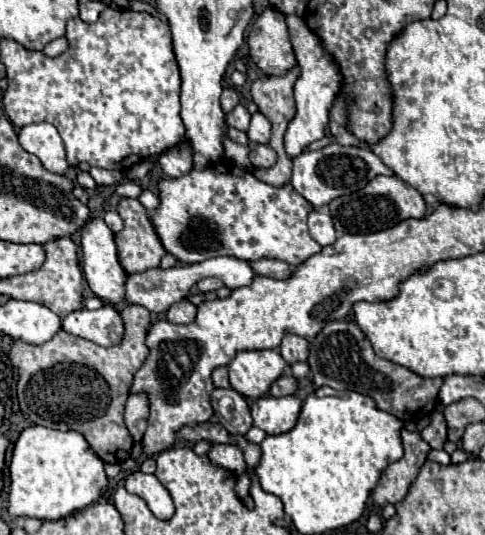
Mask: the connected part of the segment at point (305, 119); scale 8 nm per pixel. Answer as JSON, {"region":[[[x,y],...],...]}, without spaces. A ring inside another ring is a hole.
{"region":[[[288,16],[286,18],[288,30],[290,30],[290,40],[296,52],[296,60],[298,60],[298,68],[300,68],[300,76],[296,78],[294,84],[294,100],[296,100],[296,116],[290,122],[286,136],[284,136],[284,146],[286,152],[290,154],[290,158],[298,156],[310,142],[320,140],[326,134],[326,126],[328,126],[328,110],[332,106],[334,96],[340,92],[342,86],[342,74],[338,70],[338,64],[334,62],[334,58],[324,50],[322,40],[306,26],[306,22],[298,16]]]}

